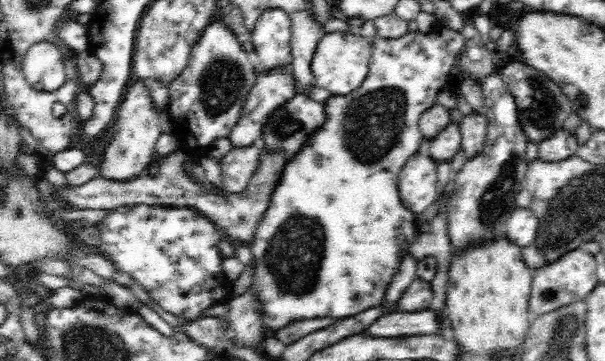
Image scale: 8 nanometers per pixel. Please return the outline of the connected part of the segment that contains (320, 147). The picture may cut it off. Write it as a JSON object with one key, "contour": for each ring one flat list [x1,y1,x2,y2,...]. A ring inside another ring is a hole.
{"contour":[[437,21,428,33,421,31,408,31,401,37,389,39,376,38,372,41,372,56,369,62,369,75,365,78,362,86,350,92,348,95,332,95,324,104,327,113,327,122,312,135,308,136,307,142,300,148,300,151,289,160,289,164,284,168,285,174,281,178,281,184,277,190,272,192,271,204,264,218,257,225,255,234,247,244,252,251,253,279,245,294,253,295,256,302,258,318,261,318,265,328,271,328,273,332,289,326,292,322,299,322,309,318,329,318,344,319,364,310,379,307,386,293,387,287,393,275,400,267,402,260,409,254,411,244,419,234,417,214,405,208,404,201,399,196,398,175,403,165,409,157,417,154,419,146,423,142,423,135,419,128,421,116,429,108,437,105,437,94,442,90,450,88,449,72,463,64,465,55,465,38,457,30,450,29]]}

